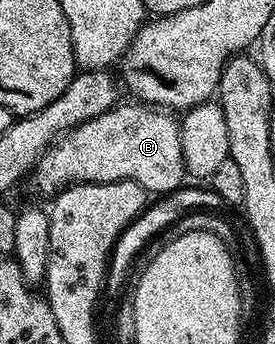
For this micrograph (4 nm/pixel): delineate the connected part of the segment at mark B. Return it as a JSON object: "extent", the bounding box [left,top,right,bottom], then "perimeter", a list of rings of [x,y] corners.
{"extent":[31,104,186,196],"perimeter":[[[117,104],[102,116],[94,116],[94,120],[65,130],[36,161],[31,175],[33,188],[47,196],[55,196],[65,186],[78,182],[137,182],[152,196],[179,189],[186,179],[179,121],[163,109],[135,105]]]}

